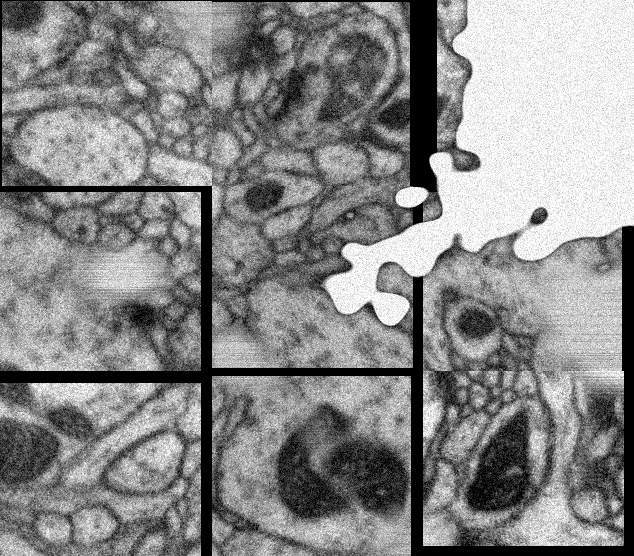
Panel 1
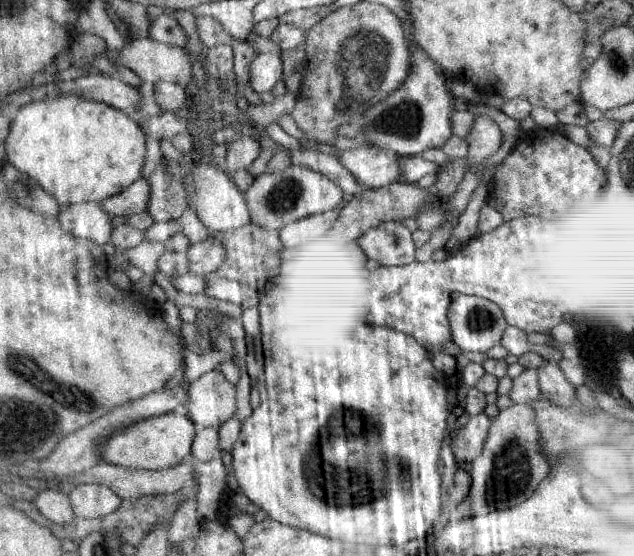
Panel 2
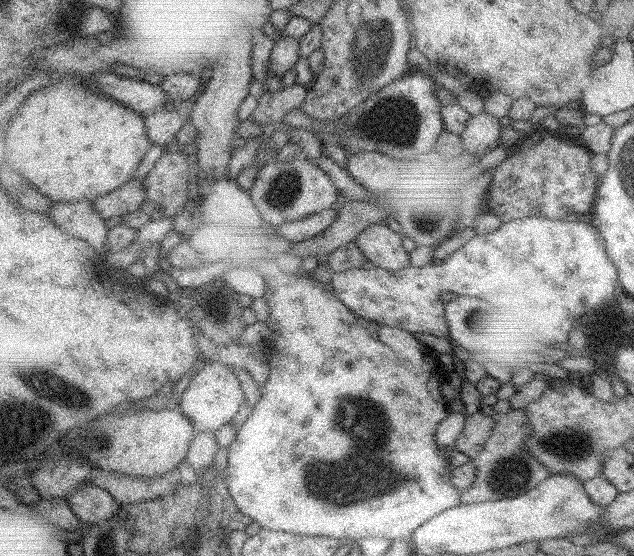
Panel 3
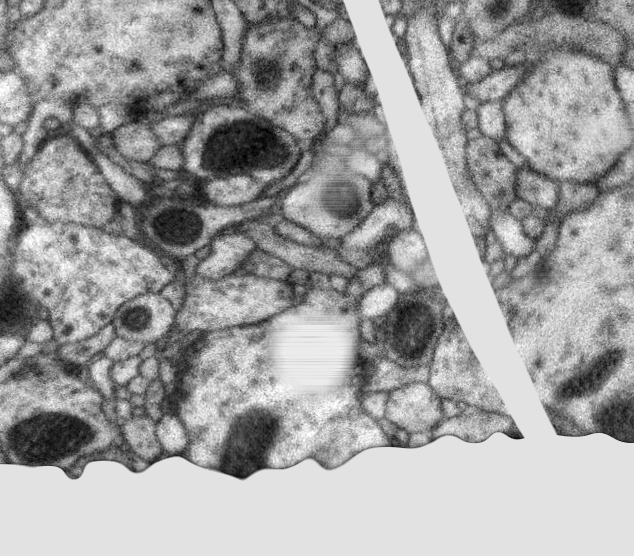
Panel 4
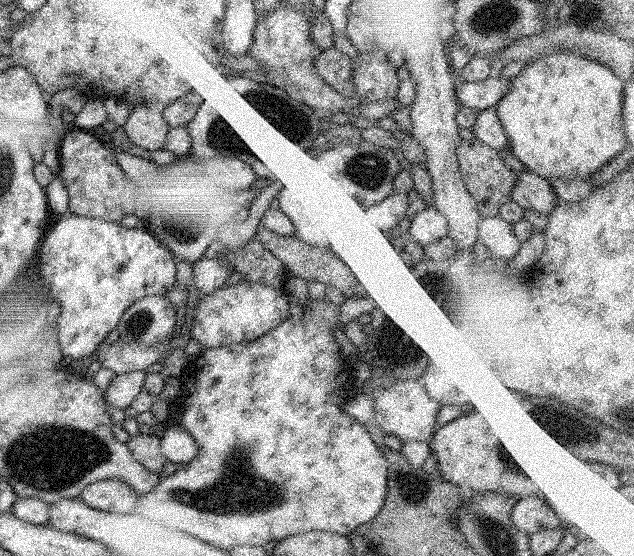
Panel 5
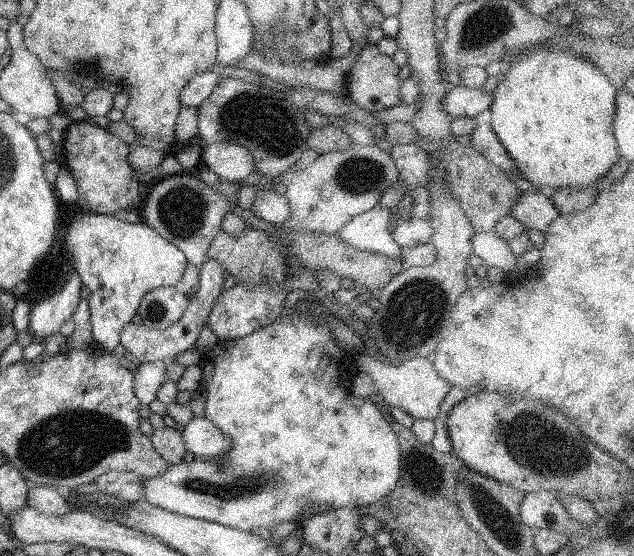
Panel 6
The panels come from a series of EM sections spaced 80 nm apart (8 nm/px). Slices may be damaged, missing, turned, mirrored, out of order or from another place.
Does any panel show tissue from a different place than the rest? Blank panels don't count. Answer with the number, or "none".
none

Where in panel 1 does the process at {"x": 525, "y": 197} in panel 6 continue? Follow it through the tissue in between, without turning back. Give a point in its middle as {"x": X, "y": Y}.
{"x": 128, "y": 201}

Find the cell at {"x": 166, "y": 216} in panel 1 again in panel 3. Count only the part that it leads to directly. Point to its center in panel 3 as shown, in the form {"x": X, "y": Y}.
{"x": 167, "y": 181}

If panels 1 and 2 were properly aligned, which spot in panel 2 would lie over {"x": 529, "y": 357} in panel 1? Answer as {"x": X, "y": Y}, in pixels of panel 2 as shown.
{"x": 531, "y": 350}

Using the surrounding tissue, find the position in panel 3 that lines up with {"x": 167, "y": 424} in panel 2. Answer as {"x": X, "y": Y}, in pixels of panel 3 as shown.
{"x": 168, "y": 426}

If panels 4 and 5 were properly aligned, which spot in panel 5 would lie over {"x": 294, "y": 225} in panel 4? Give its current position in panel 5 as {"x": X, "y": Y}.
{"x": 292, "y": 222}

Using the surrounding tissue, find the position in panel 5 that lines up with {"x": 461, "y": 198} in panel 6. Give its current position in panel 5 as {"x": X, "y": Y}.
{"x": 465, "y": 187}

